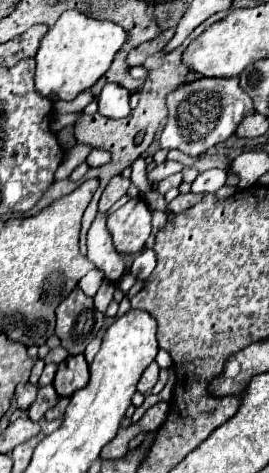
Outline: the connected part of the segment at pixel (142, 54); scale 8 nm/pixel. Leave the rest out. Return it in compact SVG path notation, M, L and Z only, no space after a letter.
M174 29L162 31L156 39L146 41L146 43L142 43L140 47L136 47L134 51L130 51L130 55L128 55L128 63L130 63L130 67L134 67L134 65L142 65L150 55L162 51L162 49L166 47L166 43L172 39L172 35L174 35Z

